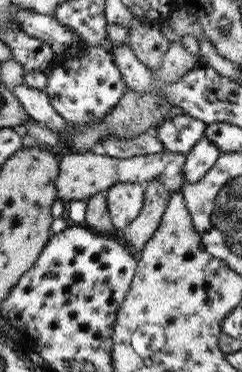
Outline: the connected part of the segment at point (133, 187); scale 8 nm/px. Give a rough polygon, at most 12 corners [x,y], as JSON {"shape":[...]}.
{"shape":[[113,184],[107,207],[117,230],[140,214],[142,184]]}

